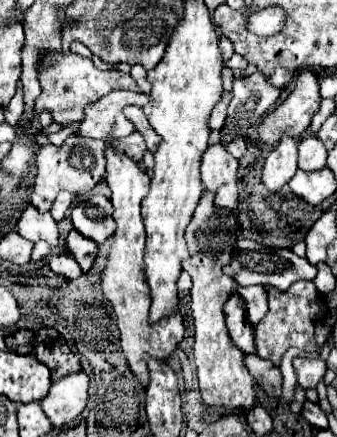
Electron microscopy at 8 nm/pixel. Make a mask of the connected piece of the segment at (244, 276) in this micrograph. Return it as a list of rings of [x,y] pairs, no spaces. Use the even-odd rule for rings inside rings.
[[[238,239],[234,257],[230,265],[224,269],[232,279],[246,287],[246,285],[272,285],[280,291],[286,291],[294,281],[300,279],[314,279],[316,277],[316,267],[308,261],[292,253],[292,249],[274,249],[274,247],[264,247],[252,239]]]

